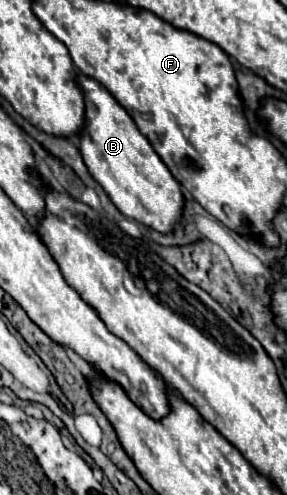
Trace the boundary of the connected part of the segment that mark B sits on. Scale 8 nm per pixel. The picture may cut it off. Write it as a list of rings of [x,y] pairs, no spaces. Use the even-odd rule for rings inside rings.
[[[77,73],[75,83],[85,99],[85,127],[79,133],[79,151],[91,177],[105,189],[109,199],[125,217],[161,233],[171,231],[175,221],[181,219],[183,209],[179,183],[153,151],[147,137],[141,135],[129,113],[99,81]]]

